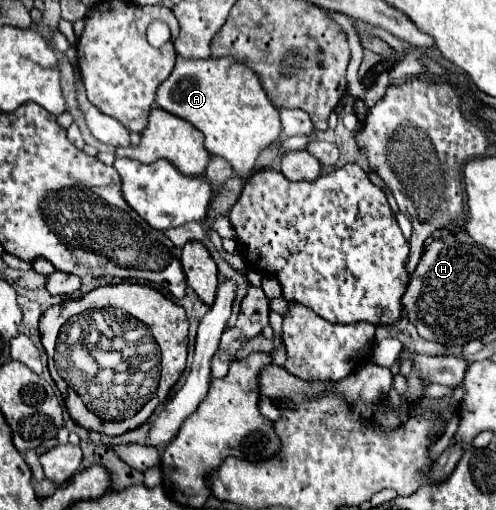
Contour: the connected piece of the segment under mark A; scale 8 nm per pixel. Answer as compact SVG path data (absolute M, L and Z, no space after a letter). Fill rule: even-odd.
M178 56L172 74L158 88L156 106L196 126L206 138L206 150L226 158L232 164L234 177L222 186L222 191L212 202L212 210L218 214L226 214L234 206L258 154L282 134L278 108L266 96L256 74L232 56L204 60L184 60Z

